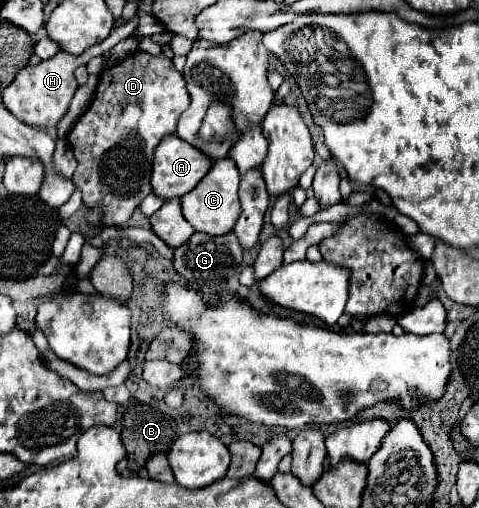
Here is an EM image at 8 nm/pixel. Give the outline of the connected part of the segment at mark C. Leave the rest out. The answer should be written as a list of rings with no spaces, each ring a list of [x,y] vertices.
[[[229,157],[215,161],[209,173],[201,179],[201,183],[193,191],[181,197],[185,219],[193,225],[195,231],[207,233],[211,237],[221,237],[233,231],[233,225],[237,217],[241,215],[241,203],[237,197],[237,189],[239,189],[239,171],[237,171],[235,161],[231,161]]]

